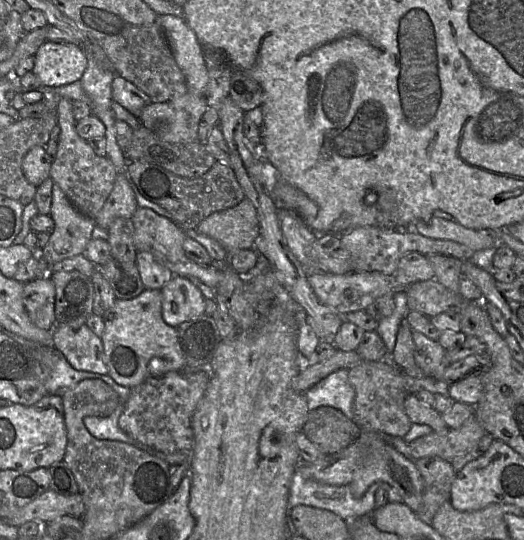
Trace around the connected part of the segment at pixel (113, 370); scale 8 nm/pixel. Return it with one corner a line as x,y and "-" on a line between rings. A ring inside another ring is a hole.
146,289
133,299
116,299
113,307
104,314
105,329
101,336
108,375
117,383
134,388
149,377
161,376
170,371
180,371
186,367
182,354
178,330
168,325
162,316
162,291

